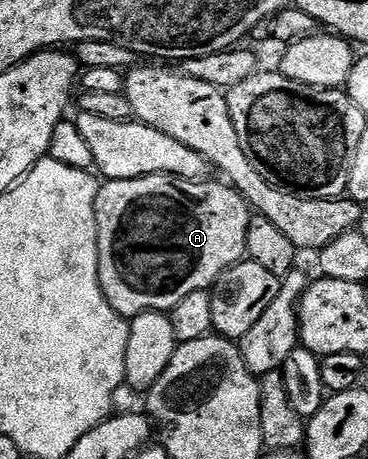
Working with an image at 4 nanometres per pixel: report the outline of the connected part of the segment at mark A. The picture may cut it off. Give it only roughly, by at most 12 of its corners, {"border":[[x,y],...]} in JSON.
{"border":[[111,179],[98,280],[123,317],[168,313],[247,258],[229,182]]}

